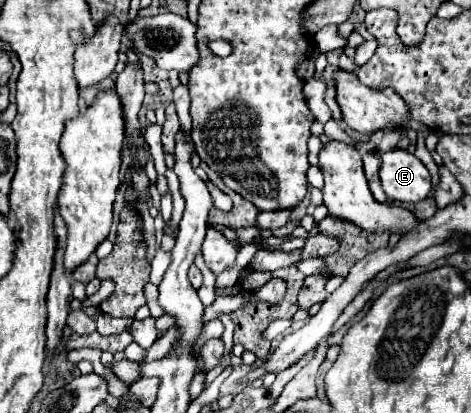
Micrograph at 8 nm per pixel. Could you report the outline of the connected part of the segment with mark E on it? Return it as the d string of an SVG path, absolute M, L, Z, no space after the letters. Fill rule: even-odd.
M393 149L381 155L379 177L391 201L419 203L431 193L427 167L409 151Z

